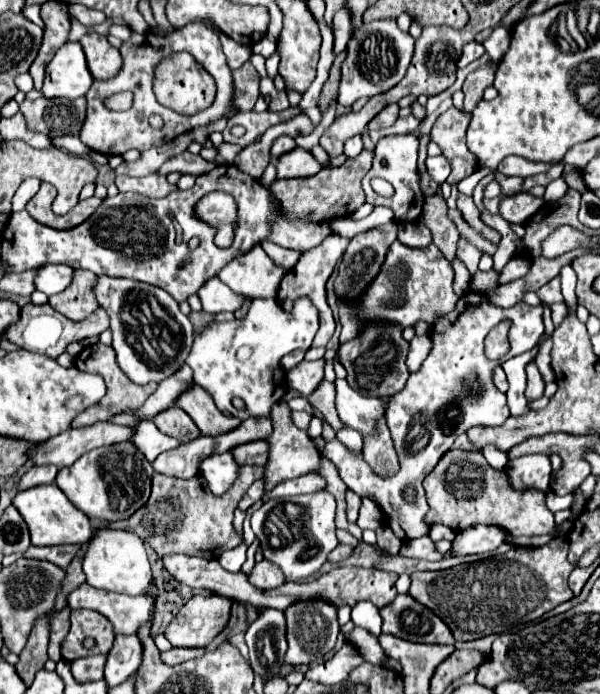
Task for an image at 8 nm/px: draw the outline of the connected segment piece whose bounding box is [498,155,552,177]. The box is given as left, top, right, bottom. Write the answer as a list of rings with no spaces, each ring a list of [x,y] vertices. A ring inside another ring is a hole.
[[[506,157],[500,165],[498,165],[498,171],[504,173],[504,175],[518,175],[518,177],[530,177],[530,175],[536,175],[536,173],[542,173],[542,171],[548,171],[552,165],[542,165],[542,163],[530,163],[526,159],[520,159],[520,157]]]

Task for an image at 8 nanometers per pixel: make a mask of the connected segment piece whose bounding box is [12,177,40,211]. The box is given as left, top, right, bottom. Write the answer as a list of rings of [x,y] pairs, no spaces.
[[[30,177],[30,179],[24,179],[22,185],[18,187],[16,195],[14,195],[14,201],[12,201],[12,211],[22,211],[26,207],[26,203],[34,197],[34,193],[38,193],[38,187],[40,187],[40,181]]]

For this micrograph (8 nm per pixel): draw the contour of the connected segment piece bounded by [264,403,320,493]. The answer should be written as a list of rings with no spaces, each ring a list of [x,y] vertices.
[[[276,403],[272,407],[272,433],[266,437],[266,443],[270,445],[268,461],[264,465],[264,493],[270,493],[278,483],[294,477],[302,477],[308,473],[316,473],[320,467],[320,451],[316,449],[314,441],[306,435],[306,431],[298,429],[290,421],[290,407],[286,403]]]

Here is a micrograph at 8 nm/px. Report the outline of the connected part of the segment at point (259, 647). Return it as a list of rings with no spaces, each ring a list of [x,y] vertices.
[[[266,609],[246,631],[246,643],[250,647],[250,665],[258,677],[278,673],[286,655],[284,613],[278,609]]]

